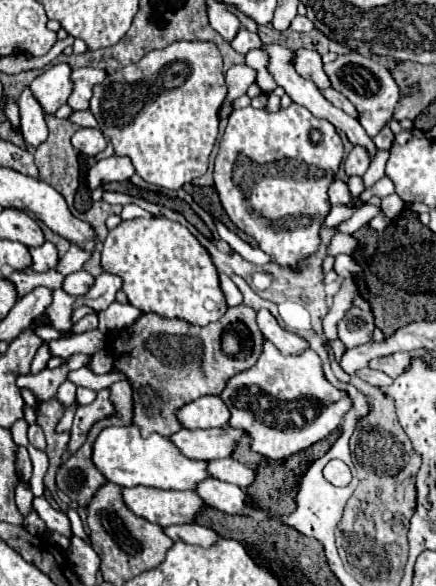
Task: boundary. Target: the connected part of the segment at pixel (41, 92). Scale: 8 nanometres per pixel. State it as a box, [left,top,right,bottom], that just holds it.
[29,63,73,113]

